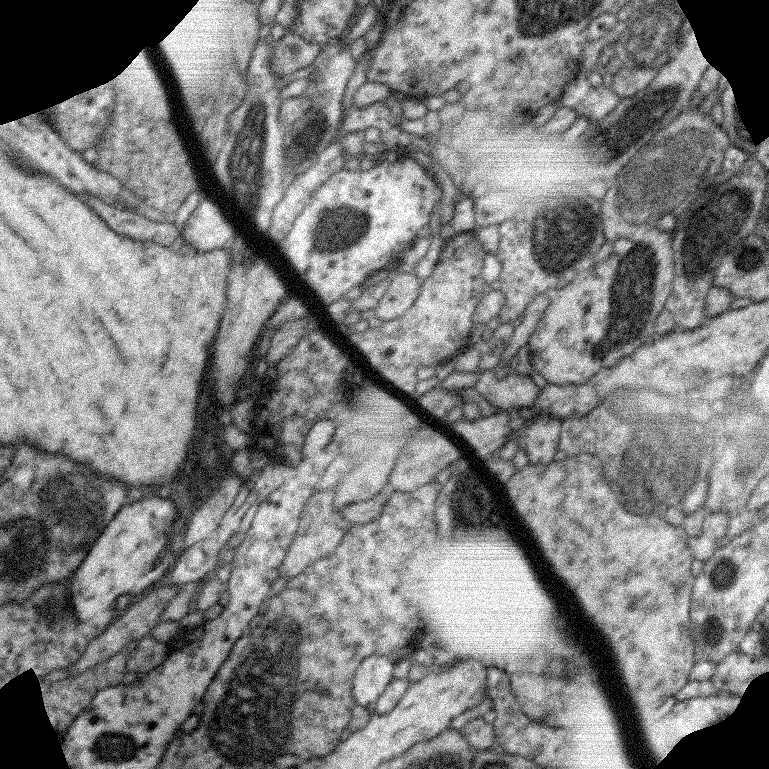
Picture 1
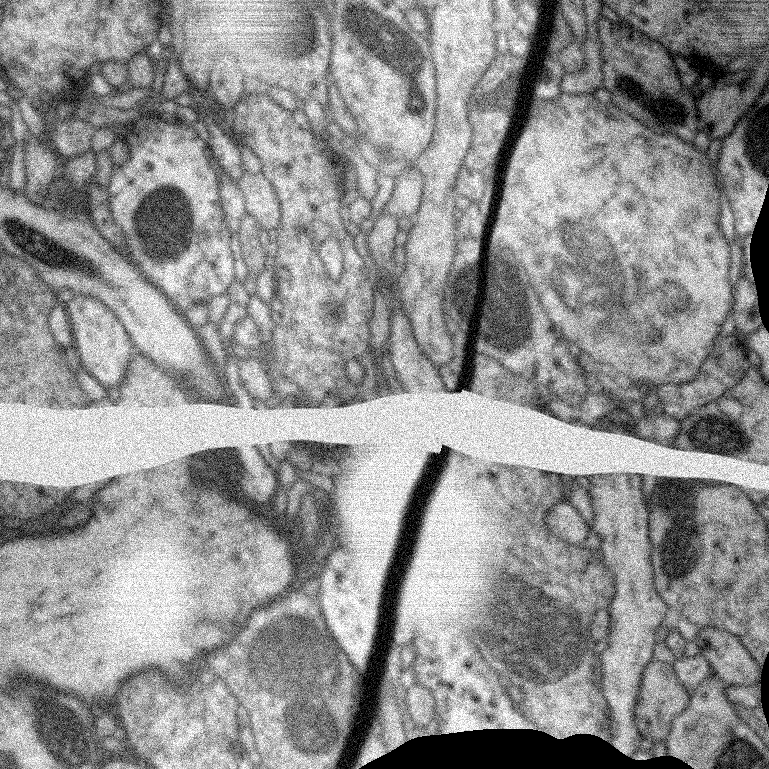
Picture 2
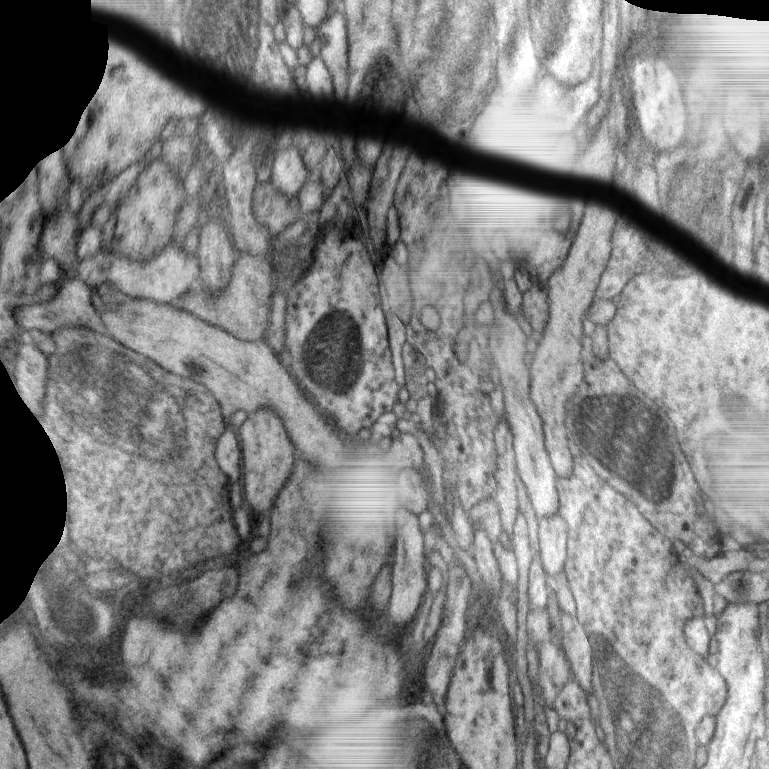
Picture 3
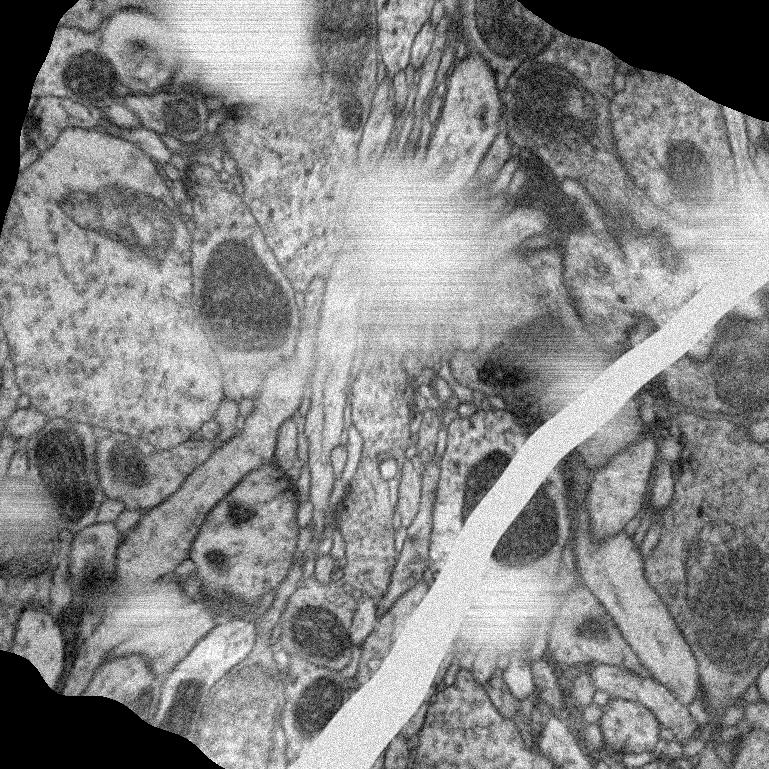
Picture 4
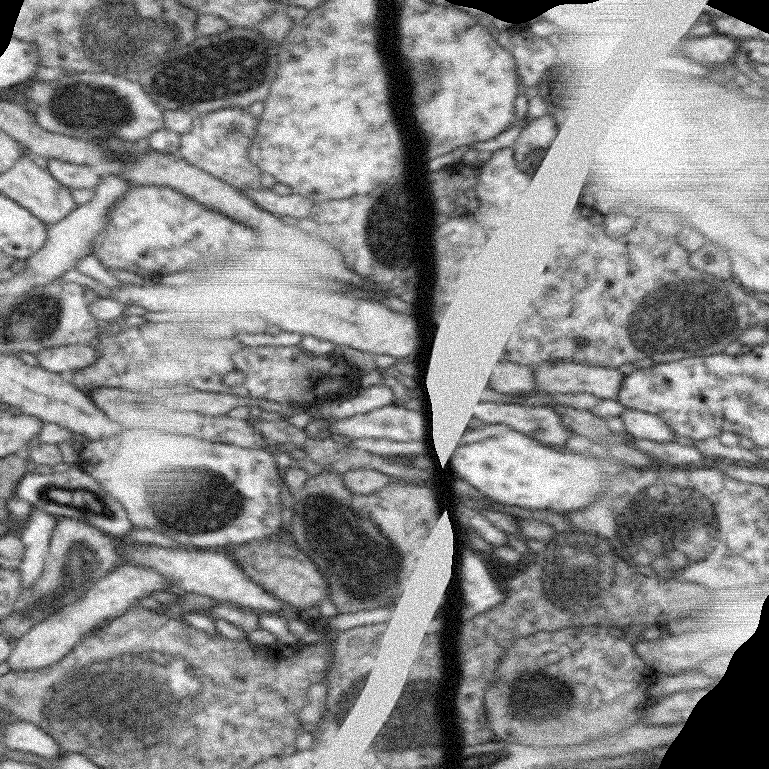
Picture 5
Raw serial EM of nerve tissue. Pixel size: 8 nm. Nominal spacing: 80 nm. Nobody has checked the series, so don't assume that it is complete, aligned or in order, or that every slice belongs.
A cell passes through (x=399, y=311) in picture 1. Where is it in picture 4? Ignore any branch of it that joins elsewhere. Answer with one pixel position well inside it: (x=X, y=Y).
(x=410, y=496)

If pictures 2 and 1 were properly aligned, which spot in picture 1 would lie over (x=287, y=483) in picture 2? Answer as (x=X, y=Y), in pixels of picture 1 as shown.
(x=223, y=418)

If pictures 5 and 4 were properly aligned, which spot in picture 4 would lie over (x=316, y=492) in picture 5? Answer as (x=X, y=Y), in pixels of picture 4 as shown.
(x=482, y=377)

